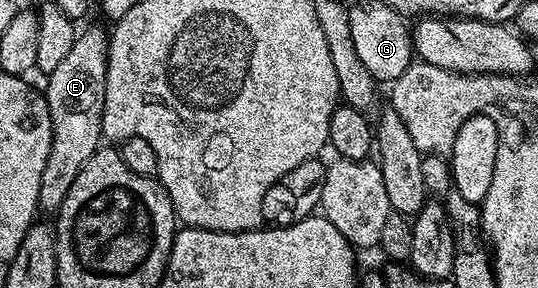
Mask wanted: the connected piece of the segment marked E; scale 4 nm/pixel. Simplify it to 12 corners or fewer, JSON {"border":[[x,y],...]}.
{"border":[[89,27],[44,80],[53,144],[38,208],[61,210],[102,146],[109,31]]}

